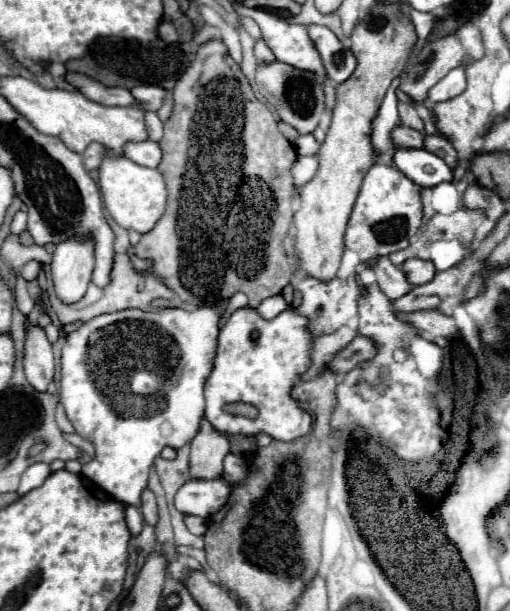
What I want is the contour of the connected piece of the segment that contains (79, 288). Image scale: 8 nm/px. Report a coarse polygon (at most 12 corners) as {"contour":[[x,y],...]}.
{"contour":[[93,241],[57,245],[51,279],[61,303],[83,299],[91,283]]}

